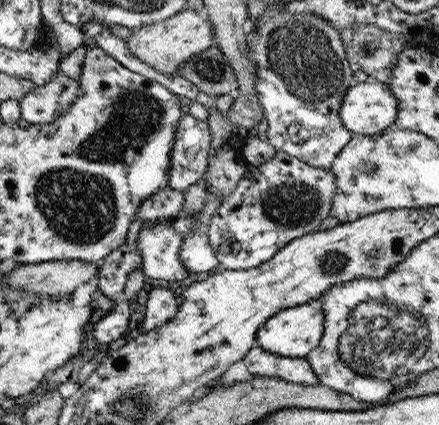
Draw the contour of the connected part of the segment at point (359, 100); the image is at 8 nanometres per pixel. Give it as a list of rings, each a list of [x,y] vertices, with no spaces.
[[[357,83],[345,93],[339,109],[342,125],[354,134],[376,135],[395,123],[397,99],[386,83]]]

